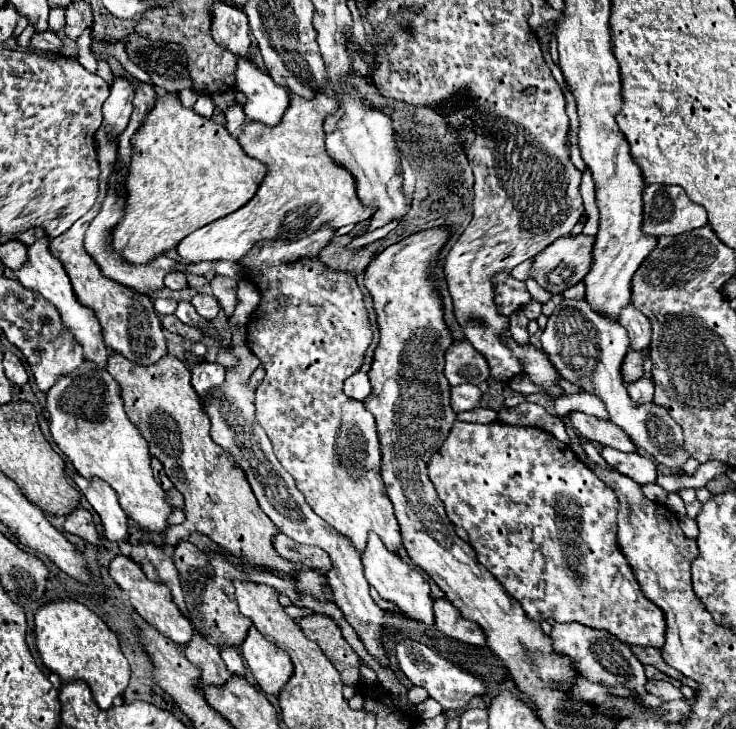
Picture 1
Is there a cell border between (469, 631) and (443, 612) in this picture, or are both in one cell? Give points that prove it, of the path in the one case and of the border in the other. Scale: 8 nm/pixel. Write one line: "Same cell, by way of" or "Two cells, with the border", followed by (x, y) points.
Same cell, by way of (457, 632)

